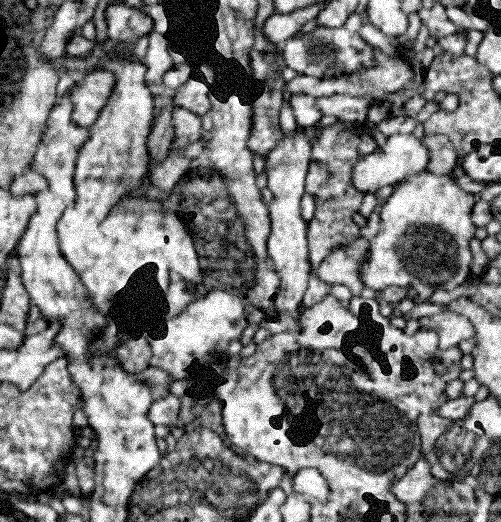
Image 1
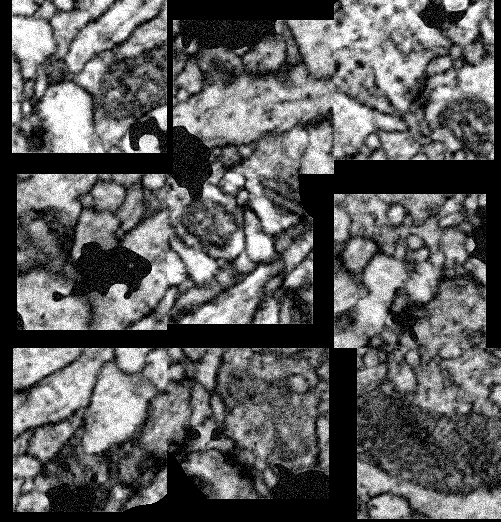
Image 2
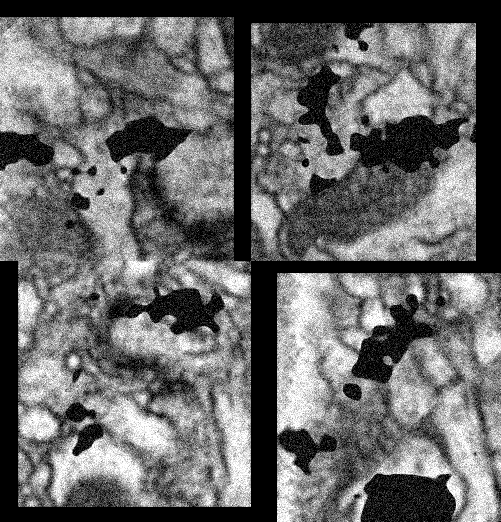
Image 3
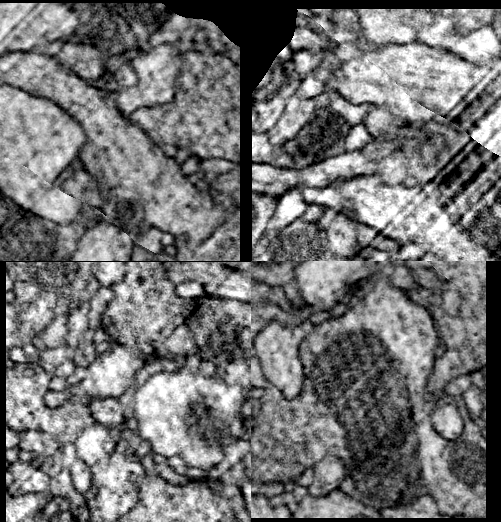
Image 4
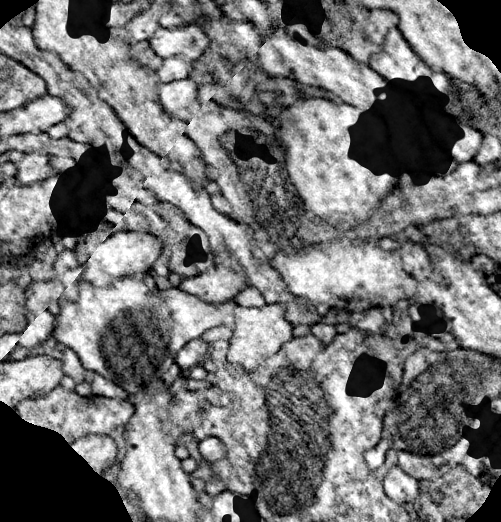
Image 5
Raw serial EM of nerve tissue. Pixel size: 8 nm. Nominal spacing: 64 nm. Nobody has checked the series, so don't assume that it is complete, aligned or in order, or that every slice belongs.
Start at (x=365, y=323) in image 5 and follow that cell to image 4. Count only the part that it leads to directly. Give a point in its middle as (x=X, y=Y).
(x=402, y=276)

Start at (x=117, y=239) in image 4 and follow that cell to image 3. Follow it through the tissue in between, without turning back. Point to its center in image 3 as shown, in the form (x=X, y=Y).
(x=28, y=75)

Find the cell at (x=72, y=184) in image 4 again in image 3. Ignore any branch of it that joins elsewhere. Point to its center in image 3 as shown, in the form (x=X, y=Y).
(x=96, y=104)

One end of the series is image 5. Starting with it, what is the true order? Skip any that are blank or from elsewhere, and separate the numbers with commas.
5, 3, 1, 2, 4

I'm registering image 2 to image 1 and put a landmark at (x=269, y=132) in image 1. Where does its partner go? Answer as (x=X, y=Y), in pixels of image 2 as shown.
(x=181, y=311)

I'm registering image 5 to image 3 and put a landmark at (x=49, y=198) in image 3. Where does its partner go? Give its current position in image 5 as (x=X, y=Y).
(x=443, y=356)

